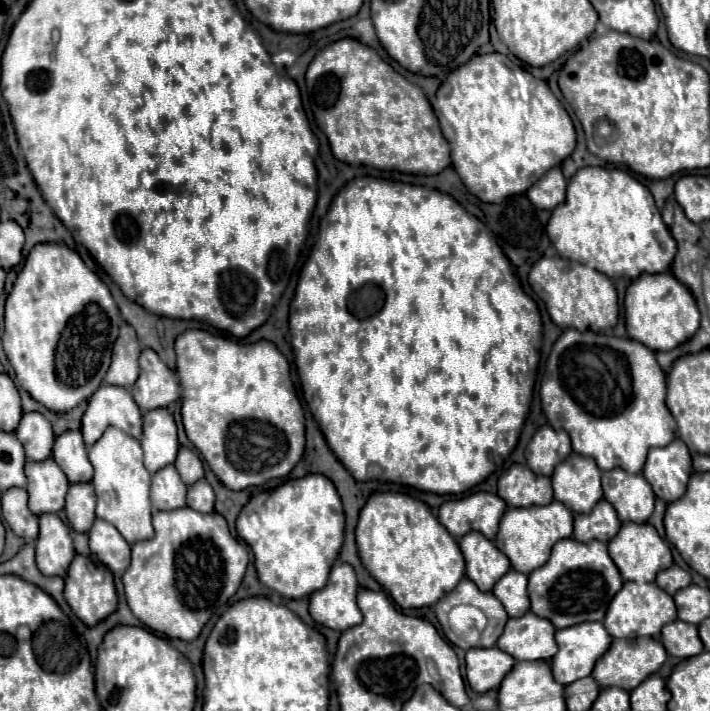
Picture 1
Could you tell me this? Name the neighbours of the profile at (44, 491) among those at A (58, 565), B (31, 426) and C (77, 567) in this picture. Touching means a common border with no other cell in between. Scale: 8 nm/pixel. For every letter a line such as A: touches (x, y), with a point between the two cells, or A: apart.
A: touches (47, 512)
B: touches (39, 460)
C: apart

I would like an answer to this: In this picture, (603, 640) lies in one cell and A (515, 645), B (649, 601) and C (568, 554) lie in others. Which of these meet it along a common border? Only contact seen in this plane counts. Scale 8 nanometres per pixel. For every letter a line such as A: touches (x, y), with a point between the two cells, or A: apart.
A: touches (555, 646)
B: touches (607, 630)
C: touches (578, 623)

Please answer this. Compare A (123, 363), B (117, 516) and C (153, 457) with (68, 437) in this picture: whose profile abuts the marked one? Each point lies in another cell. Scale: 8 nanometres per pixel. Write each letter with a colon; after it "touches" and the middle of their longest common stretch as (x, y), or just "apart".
A: apart
B: touches (90, 463)
C: apart

